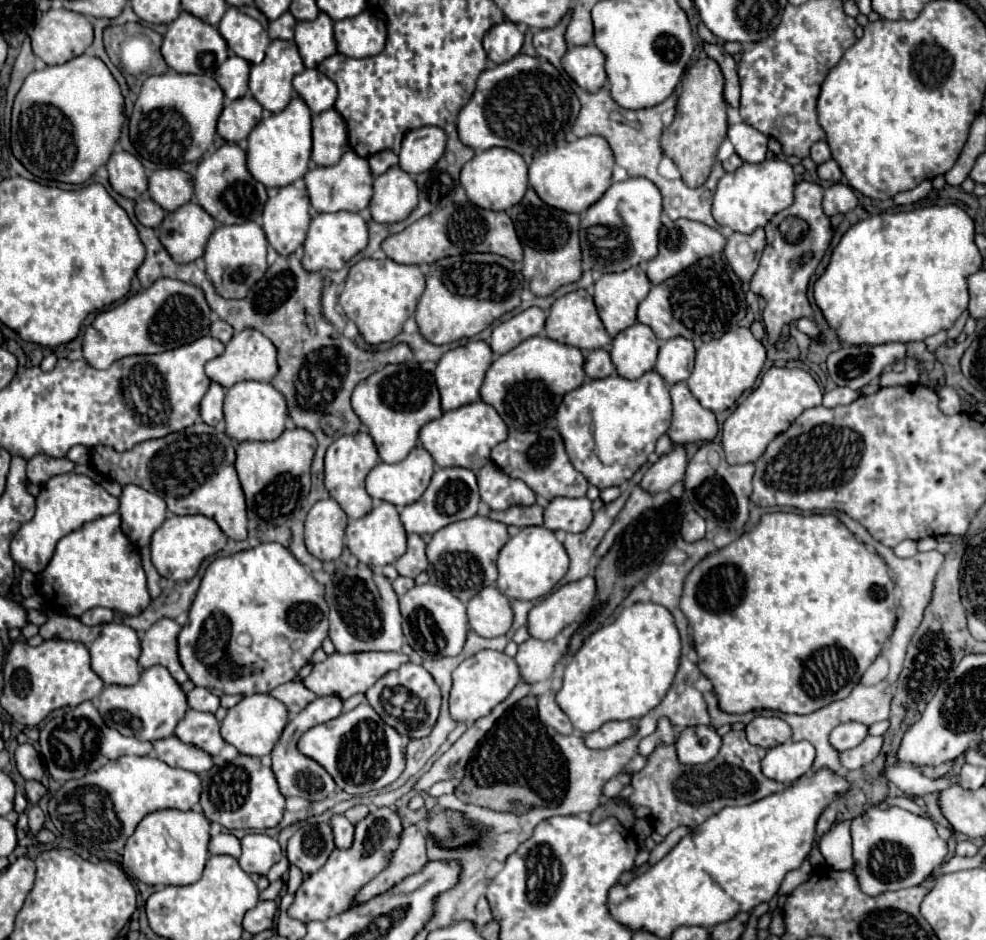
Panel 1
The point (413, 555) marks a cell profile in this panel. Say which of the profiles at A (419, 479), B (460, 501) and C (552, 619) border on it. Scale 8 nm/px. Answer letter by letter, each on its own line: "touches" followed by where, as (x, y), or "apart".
A: apart
B: touches (415, 533)
C: apart

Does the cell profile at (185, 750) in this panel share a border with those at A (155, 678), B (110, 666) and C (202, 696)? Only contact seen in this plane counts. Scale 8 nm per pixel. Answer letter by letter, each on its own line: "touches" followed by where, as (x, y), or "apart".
A: touches (163, 738)
B: apart
C: apart

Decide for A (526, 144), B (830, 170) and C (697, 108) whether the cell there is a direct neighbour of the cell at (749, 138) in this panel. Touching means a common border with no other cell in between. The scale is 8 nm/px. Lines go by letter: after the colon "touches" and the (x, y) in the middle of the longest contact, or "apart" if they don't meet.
A: apart
B: apart
C: touches (727, 129)

